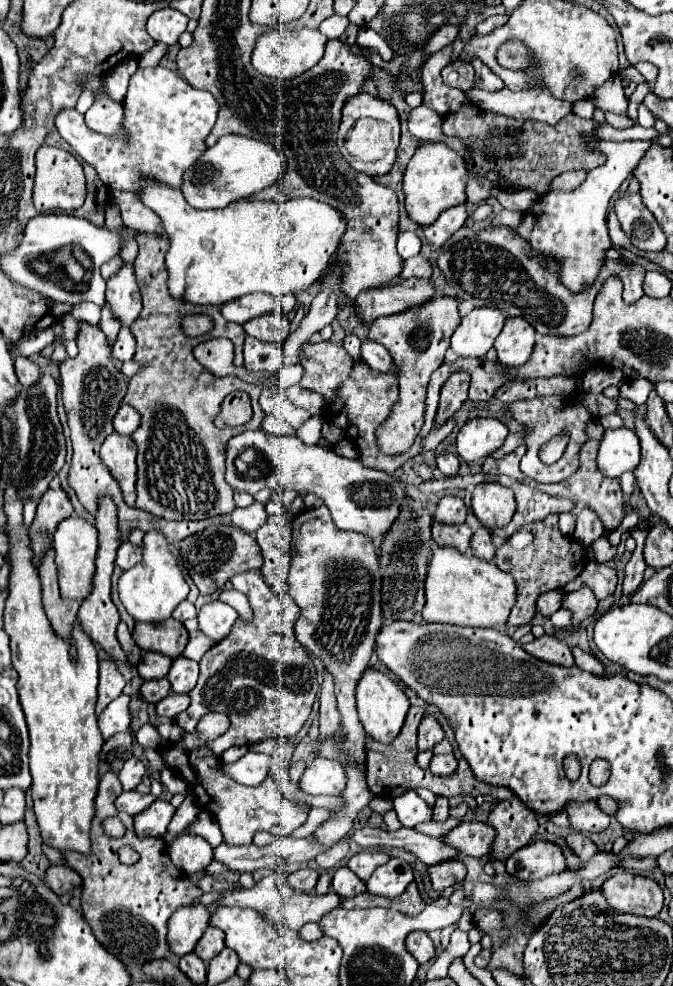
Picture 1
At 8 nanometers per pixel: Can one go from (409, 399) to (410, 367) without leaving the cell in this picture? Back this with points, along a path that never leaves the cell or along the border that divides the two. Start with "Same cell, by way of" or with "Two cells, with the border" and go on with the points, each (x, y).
Same cell, by way of (410, 383)

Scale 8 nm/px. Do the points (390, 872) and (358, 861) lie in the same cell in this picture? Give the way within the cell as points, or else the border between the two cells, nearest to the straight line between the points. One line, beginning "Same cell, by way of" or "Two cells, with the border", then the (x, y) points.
Two cells, with the border (365, 881), (370, 878), (376, 868), (389, 862), (391, 857)

